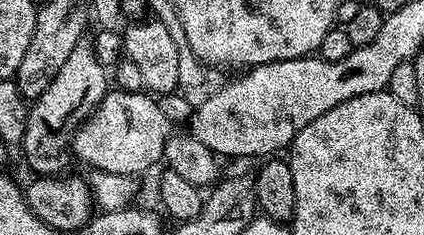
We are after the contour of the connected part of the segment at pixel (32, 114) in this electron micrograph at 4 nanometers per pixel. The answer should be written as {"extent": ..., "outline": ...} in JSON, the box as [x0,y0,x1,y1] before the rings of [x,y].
{"extent":[20,37,108,177],"outline":[[[83,37],[72,49],[68,61],[56,73],[52,85],[40,93],[40,97],[29,104],[26,117],[26,132],[20,144],[20,150],[26,154],[26,163],[38,177],[58,177],[69,163],[72,163],[71,147],[78,128],[93,115],[99,101],[108,90],[106,84],[108,69],[98,63],[94,44]]]}

